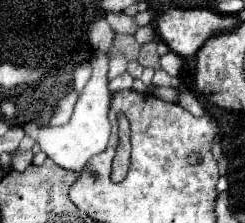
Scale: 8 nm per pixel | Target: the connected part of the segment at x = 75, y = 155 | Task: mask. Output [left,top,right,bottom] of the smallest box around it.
[25,52,111,170]

